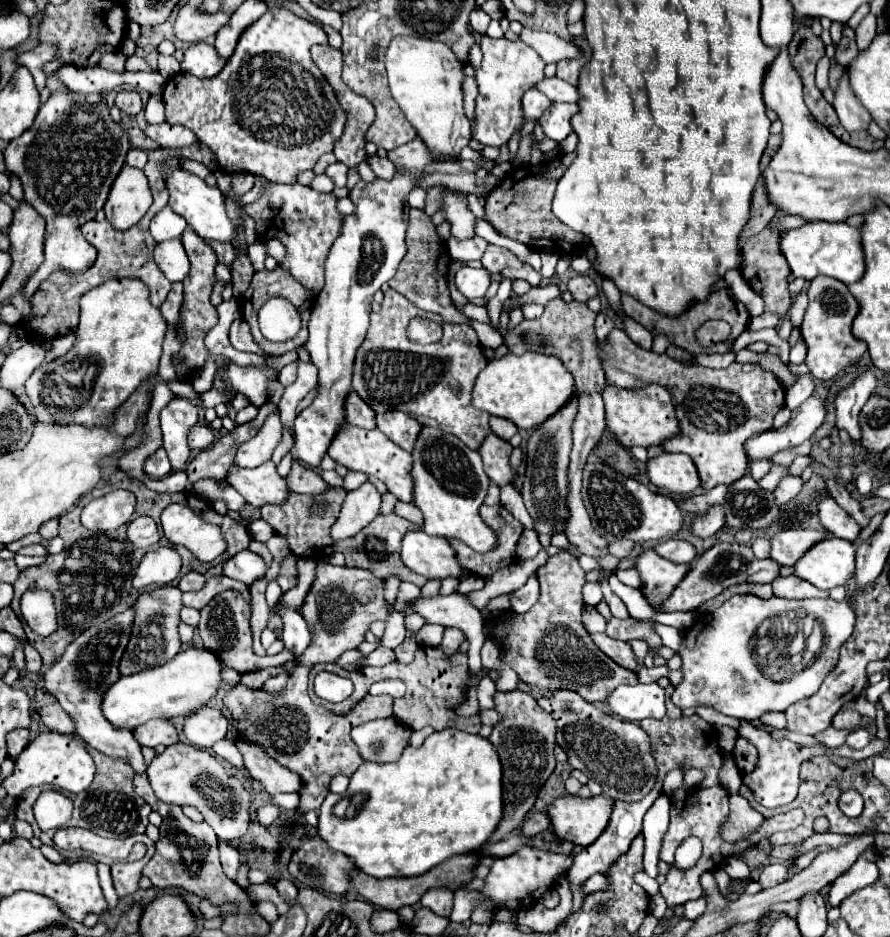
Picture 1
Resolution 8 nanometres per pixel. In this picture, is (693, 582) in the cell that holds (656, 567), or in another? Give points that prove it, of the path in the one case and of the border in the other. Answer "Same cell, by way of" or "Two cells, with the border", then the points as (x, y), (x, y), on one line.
Two cells, with the border (654, 607), (661, 605), (666, 600), (666, 597), (670, 596), (670, 593), (674, 590), (674, 585), (677, 585), (678, 581), (685, 577), (690, 565)

